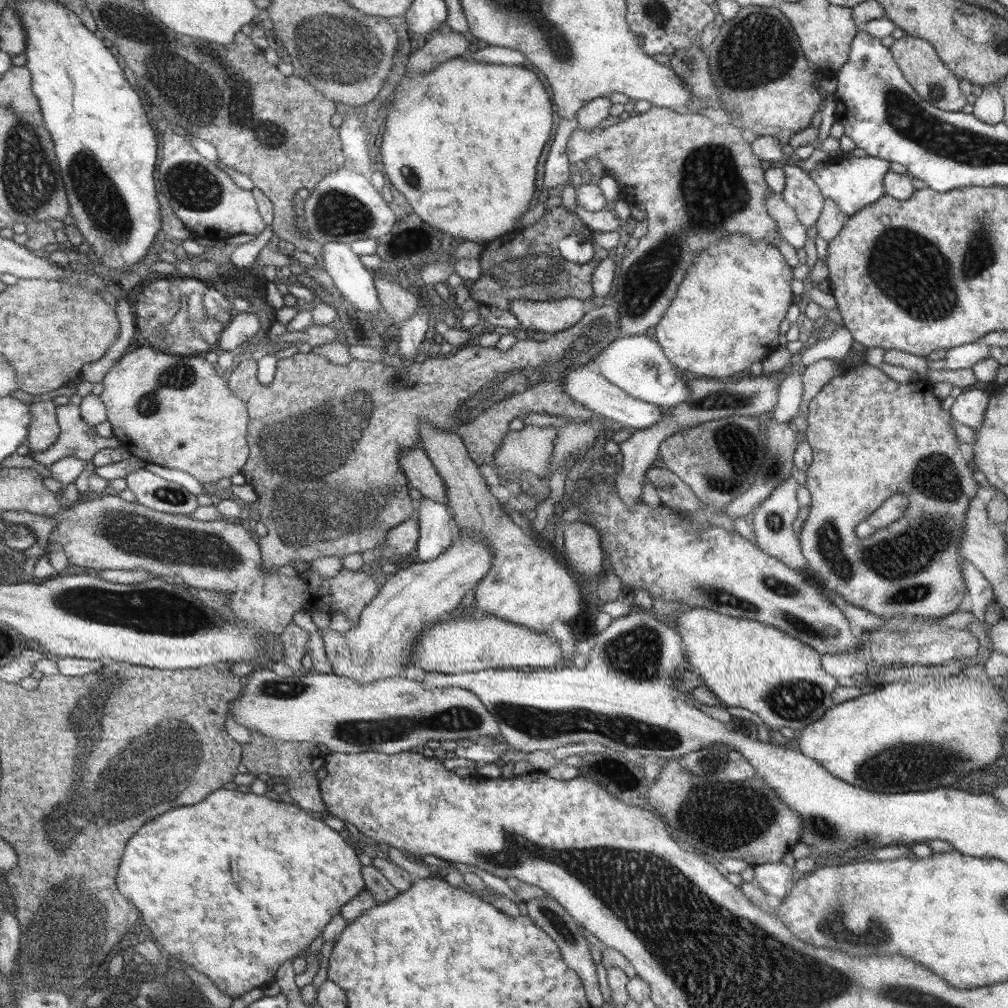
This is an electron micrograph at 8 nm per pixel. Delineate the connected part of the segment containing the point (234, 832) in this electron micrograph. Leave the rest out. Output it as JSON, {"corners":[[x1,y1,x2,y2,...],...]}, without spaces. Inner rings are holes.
{"corners":[[221,788,197,804,172,808,137,829,125,849,117,882,121,894,124,894,140,911,140,928,145,929,157,944,161,944,161,948,169,952,173,960,189,964,195,972,207,976,220,993,234,998,274,981,276,971,284,967,284,962,303,952,315,936,323,932,324,926,339,914,340,909,365,889,361,870,355,852,339,838,339,834,323,822,309,818,303,809,295,808,295,804,269,800,264,795,255,795,251,791,243,793]]}

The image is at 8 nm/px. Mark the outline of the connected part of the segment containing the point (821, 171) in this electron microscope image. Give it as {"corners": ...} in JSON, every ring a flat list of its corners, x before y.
{"corners":[[844,158,837,164,827,164,825,167,814,168,808,172,809,178,818,186,825,199,831,199,847,218,859,212,864,206,879,200,886,192,884,176,890,171,889,162,884,159]]}

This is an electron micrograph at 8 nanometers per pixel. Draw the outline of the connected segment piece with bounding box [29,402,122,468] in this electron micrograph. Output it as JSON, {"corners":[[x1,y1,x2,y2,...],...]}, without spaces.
{"corners":[[67,403,58,407,58,421,62,428,59,440,49,450,29,453,35,461,46,467,53,466,62,458,76,456,91,462,95,455,105,448,119,448,122,442,117,438,103,438,82,415,80,405]]}

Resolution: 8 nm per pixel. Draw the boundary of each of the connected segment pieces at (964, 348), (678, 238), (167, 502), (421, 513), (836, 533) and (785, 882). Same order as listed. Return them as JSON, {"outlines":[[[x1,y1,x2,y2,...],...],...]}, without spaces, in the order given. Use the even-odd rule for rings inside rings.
{"outlines":[[[965,343,946,350,945,356,937,360,927,361,931,370,961,370,969,369,982,358,989,356,988,347,977,345,977,343]],[[652,106,634,117,624,116,605,129,598,126,591,130,576,128,568,138,565,154,570,163,595,158,605,174,611,174,627,202,645,204,647,231,619,264,619,275,615,278,617,290,609,301,620,319,620,336,643,334,649,326,660,322,676,299,676,290,687,274,691,258,709,244,715,244,727,235,747,235,752,241,777,243,775,223,765,208,764,198,771,190,764,178,760,159,743,140,741,131,731,122,715,123,702,113,676,112]],[[144,468,130,472,126,480,127,489,135,496,135,502,149,510,186,515,197,508,193,494,181,485,169,482]],[[421,498,416,510,418,540,415,543,416,555,421,560,431,561,443,554,451,546,456,532,452,527,452,516,446,504,437,504,429,498]],[[866,362,857,364,831,378,808,402,806,421,804,438,811,448,811,464,804,471,804,484,811,495,811,504,809,504,809,516,801,526,798,543,801,555,809,564,809,571,814,574,816,580,823,583,828,590,832,590,832,594,838,594,847,604,867,610,881,618,894,616,894,614,912,614,917,617,933,618,959,610,959,604,967,602,967,594,960,573,961,560,963,560,959,550,960,538,964,537,965,512,968,512,969,502,972,501,971,496,975,496,977,484,971,480,971,468,961,458,961,452,955,446,955,438,949,426,949,412,939,406,937,398,931,396,931,383,927,384,927,380,923,379,917,380,917,384,912,382,897,384,877,367,868,365],[893,494,903,494,907,500,907,509,899,521,889,525,886,529,876,531,867,538,857,538,855,527,861,521,865,521,869,514,873,514]],[[780,861,753,866,752,883,761,888,763,894,783,898,791,888,796,873]]]}

